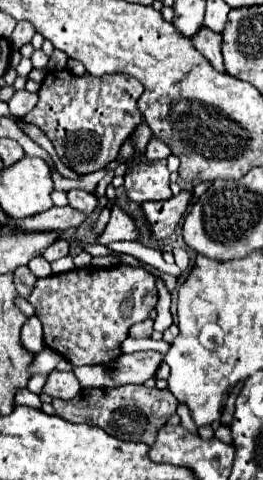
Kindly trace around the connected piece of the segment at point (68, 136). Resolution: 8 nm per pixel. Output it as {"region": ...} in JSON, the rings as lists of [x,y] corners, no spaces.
{"region":[[[67,69],[47,71],[39,89],[39,103],[23,119],[39,125],[47,133],[57,149],[57,155],[69,169],[87,175],[107,167],[141,123],[143,117],[137,109],[141,93],[143,85],[125,73],[77,77]]]}

